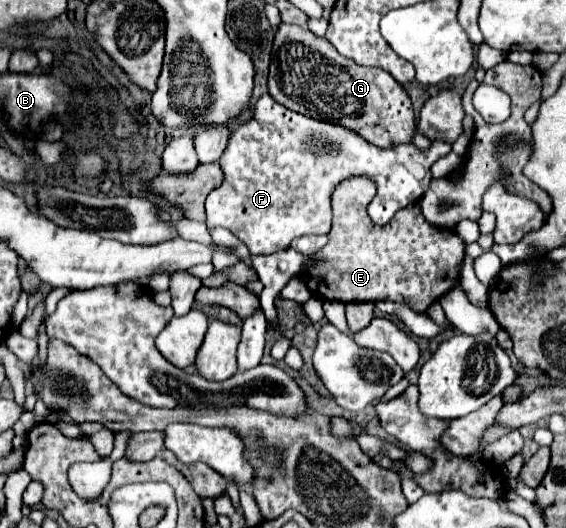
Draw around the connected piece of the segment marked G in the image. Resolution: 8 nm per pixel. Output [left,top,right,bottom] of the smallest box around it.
[269,23,417,149]

